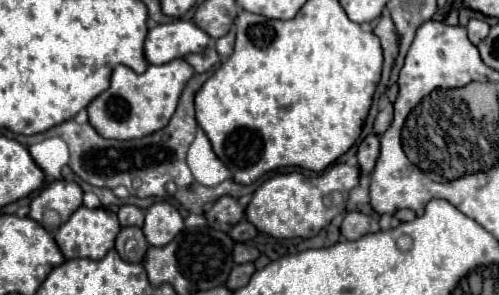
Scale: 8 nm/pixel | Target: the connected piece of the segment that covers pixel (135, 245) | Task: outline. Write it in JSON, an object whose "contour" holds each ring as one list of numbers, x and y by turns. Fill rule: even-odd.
{"contour":[[127,226,127,228,121,228,121,232,115,240,115,248,123,260,141,263,141,258,147,252,149,244,147,244,141,228]]}

